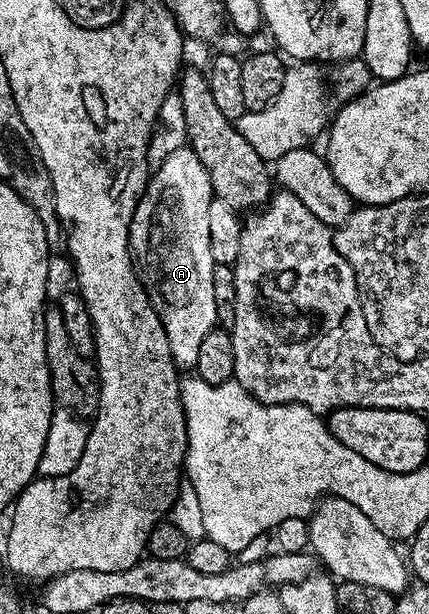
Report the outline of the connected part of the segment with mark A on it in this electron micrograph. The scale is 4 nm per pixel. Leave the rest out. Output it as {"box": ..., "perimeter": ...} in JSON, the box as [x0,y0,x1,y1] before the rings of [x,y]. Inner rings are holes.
{"box":[131,148,219,372],"perimeter":[[[184,148],[174,152],[150,175],[147,187],[143,189],[143,195],[140,196],[137,208],[131,217],[131,253],[138,269],[141,271],[142,277],[145,279],[147,295],[151,297],[151,302],[155,305],[157,313],[159,313],[159,319],[165,328],[165,336],[169,336],[169,352],[173,352],[173,360],[180,371],[183,372],[194,371],[197,356],[201,352],[201,340],[205,340],[205,336],[209,336],[209,332],[216,329],[219,321],[217,300],[213,300],[213,268],[216,264],[213,260],[213,252],[209,252],[209,204],[212,197],[209,172],[205,170],[205,165],[202,164],[201,160],[197,158],[190,148]]]}

